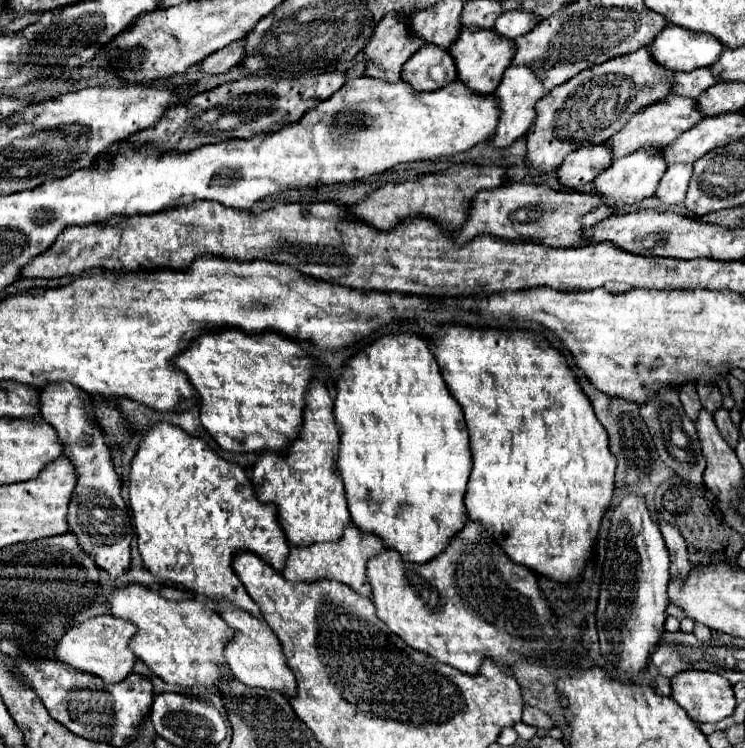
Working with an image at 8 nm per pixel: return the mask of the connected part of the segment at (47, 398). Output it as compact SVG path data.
M44 384L40 388L40 414L54 426L64 444L64 454L72 460L78 472L78 484L68 508L70 530L78 536L84 552L92 556L98 568L106 570L112 578L122 576L130 568L130 540L132 522L128 506L120 494L120 478L114 472L104 434L94 422L92 398L74 384Z

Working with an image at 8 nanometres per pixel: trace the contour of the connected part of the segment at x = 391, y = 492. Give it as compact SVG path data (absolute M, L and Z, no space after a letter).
M390 334L390 336L380 336L374 344L366 346L360 350L356 356L348 360L348 364L342 368L340 380L336 384L336 402L334 402L334 416L340 432L340 454L338 454L338 470L346 488L346 500L348 508L352 514L352 522L362 528L364 532L370 532L378 538L382 538L384 546L390 550L396 550L404 562L414 562L414 564L424 564L430 562L436 554L440 554L458 534L464 524L466 524L466 508L464 508L464 492L468 484L468 476L472 470L472 454L470 454L470 444L468 444L468 430L464 422L464 414L456 398L448 392L440 368L436 364L436 358L432 356L428 344L414 336L414 334Z

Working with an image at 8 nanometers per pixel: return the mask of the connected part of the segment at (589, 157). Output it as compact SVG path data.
M604 144L596 146L584 146L576 152L570 152L564 162L558 166L558 182L564 188L578 188L582 184L592 182L600 170L608 168L612 164L612 154L604 148Z

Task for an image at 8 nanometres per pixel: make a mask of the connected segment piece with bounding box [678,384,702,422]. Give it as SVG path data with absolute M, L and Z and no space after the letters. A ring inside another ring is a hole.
M688 384L688 386L684 386L682 390L678 390L678 396L680 396L680 400L682 400L682 406L684 406L688 418L690 418L692 422L696 422L696 418L698 418L702 406L700 406L700 400L698 400L698 394L696 394L694 384Z

